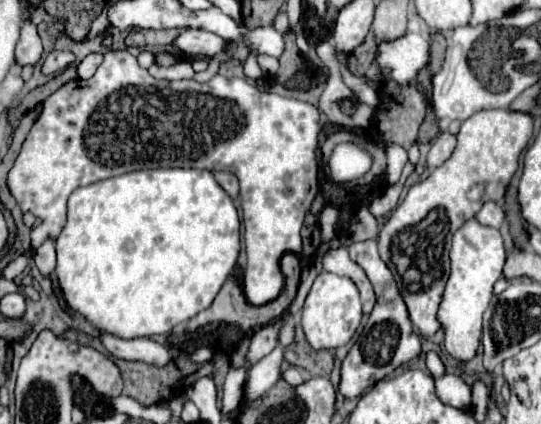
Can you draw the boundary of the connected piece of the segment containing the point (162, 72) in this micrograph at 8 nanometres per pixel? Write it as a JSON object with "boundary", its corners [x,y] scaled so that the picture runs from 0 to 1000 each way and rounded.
{"boundary":[[[333,139],[329,149],[314,153],[314,158],[296,158],[296,153],[281,153],[277,177],[285,177],[285,186],[307,186],[307,191],[322,191],[322,186],[355,186],[359,182],[359,163],[351,153],[348,139]]]}

